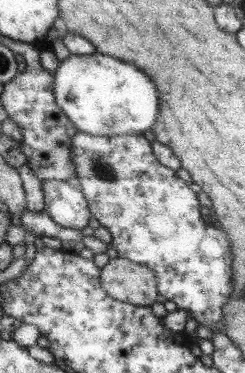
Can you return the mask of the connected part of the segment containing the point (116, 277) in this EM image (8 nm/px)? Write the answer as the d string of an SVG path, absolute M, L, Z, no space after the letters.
M116 257L103 268L103 287L112 298L151 307L158 300L156 277L151 267Z

